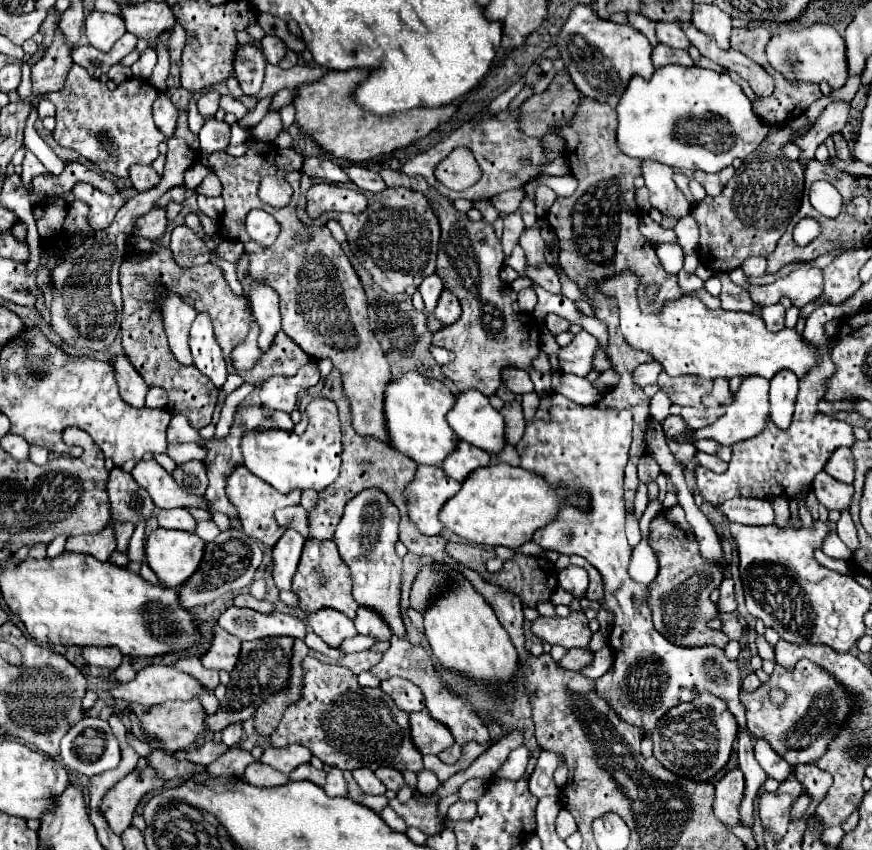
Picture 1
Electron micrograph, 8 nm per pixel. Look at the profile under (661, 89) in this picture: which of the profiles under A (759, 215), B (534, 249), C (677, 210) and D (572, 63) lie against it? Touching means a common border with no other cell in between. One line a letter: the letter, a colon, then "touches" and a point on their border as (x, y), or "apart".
A: touches (759, 145)
B: apart
C: touches (658, 161)
D: touches (627, 83)

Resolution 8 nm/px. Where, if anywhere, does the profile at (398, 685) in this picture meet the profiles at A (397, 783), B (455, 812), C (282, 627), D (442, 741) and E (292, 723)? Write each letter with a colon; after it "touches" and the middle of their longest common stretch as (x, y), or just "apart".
A: apart
B: apart
C: apart
D: touches (417, 710)
E: touches (393, 699)

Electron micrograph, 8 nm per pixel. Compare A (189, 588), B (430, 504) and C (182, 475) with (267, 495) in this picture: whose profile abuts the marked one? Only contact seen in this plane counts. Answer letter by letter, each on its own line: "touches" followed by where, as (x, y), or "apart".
A: touches (249, 535)
B: apart
C: apart

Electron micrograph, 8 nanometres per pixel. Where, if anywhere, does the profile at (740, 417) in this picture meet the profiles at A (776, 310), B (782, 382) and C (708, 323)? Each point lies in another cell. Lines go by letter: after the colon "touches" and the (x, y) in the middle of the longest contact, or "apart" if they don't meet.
A: apart
B: touches (768, 399)
C: touches (758, 375)

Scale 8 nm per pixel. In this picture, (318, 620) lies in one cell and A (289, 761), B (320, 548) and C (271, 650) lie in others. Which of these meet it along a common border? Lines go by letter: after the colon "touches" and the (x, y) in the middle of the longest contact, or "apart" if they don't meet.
A: apart
B: touches (330, 607)
C: apart

